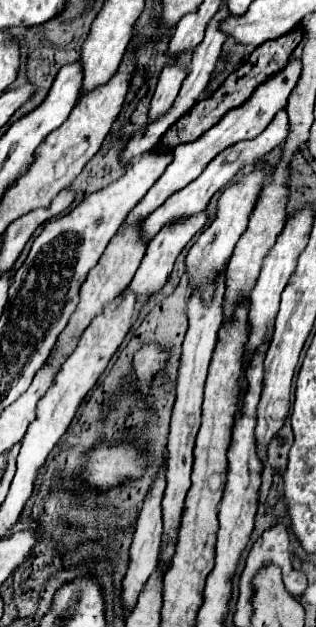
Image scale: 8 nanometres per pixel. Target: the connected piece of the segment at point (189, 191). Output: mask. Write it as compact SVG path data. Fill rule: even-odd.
M281 109L281 111L273 117L273 121L267 125L267 129L265 129L263 133L259 133L255 139L251 139L251 141L241 141L241 143L235 143L235 145L223 149L223 151L205 167L205 171L203 171L195 181L191 181L191 183L189 183L187 187L183 187L181 191L173 193L159 209L155 209L155 211L141 223L141 239L151 241L165 225L169 225L169 223L173 223L173 221L183 221L183 219L187 219L187 217L193 217L193 215L205 211L205 209L207 209L205 205L211 201L211 197L213 197L219 189L223 189L239 171L243 171L245 167L249 167L249 165L261 161L271 149L275 149L277 145L281 145L281 143L287 139L287 135L289 135L289 127L291 127L291 123L289 123L287 111Z

